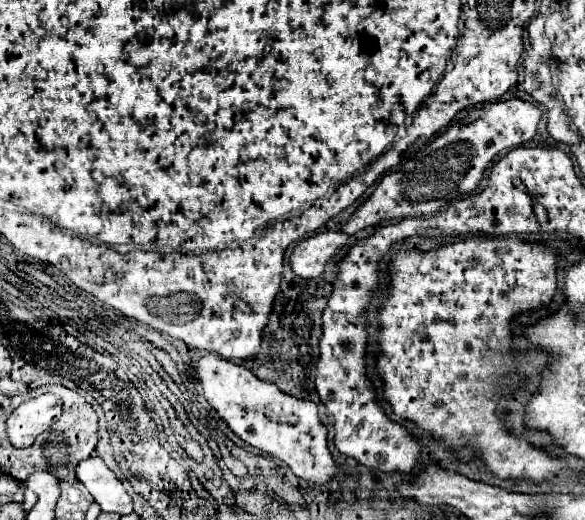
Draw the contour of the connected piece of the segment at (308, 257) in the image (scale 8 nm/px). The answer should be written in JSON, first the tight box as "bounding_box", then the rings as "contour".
{"bounding_box":[289,232,349,278],"contour":[[[321,232],[293,248],[289,258],[291,270],[301,278],[317,278],[323,272],[323,266],[331,256],[335,256],[345,244],[349,236],[343,232]]]}

